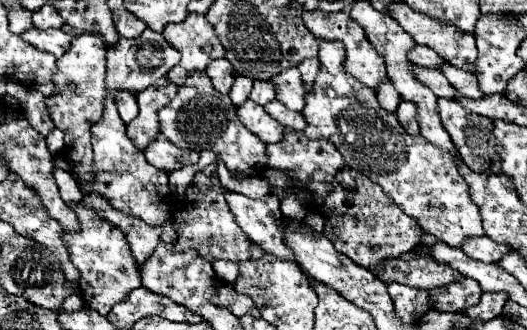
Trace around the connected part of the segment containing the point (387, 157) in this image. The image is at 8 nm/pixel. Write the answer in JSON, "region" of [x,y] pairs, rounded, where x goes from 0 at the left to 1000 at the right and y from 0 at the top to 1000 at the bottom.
{"region":[[[611,124],[603,179],[611,191],[611,209],[596,245],[596,264],[588,270],[588,282],[581,294],[581,324],[573,336],[573,348],[584,367],[577,409],[588,421],[630,427],[634,445],[653,476],[660,506],[687,518],[694,536],[702,536],[710,555],[717,555],[770,652],[793,664],[797,688],[812,712],[824,712],[827,724],[839,724],[843,736],[850,736],[858,748],[873,748],[880,736],[880,724],[892,712],[918,712],[907,621],[892,603],[884,548],[877,542],[877,530],[869,518],[869,476],[858,458],[839,458],[835,445],[808,433],[808,421],[801,421],[801,409],[774,409],[767,397],[767,385],[755,373],[751,342],[740,342],[721,324],[721,312],[713,306],[713,282],[702,276],[702,264],[694,264],[691,252],[679,252],[668,227],[657,227],[653,203],[649,203],[653,148],[645,142],[645,130]]]}

